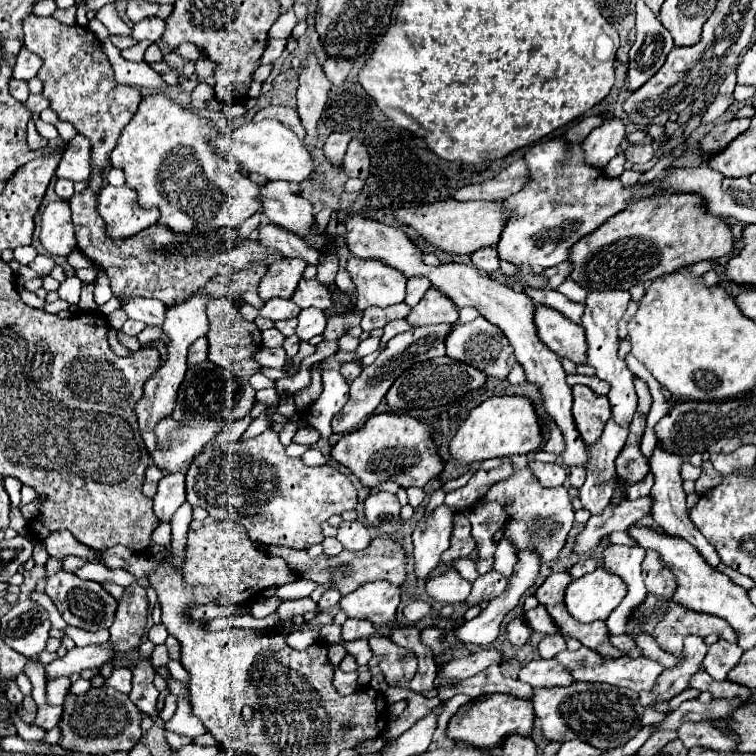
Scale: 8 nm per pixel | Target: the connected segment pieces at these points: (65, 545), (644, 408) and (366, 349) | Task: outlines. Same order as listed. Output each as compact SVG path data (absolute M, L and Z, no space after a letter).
M61 529L61 531L53 531L49 537L45 537L41 541L41 545L47 549L47 553L51 557L63 559L65 555L77 555L83 561L93 561L93 549L79 543L69 531Z
M635 379L635 389L637 389L637 395L639 395L639 413L647 415L649 409L651 409L651 395L649 395L647 383L641 381L641 379Z
M369 337L369 339L365 339L365 341L359 343L355 355L357 355L357 357L365 357L365 355L377 351L377 349L379 349L379 339L377 339L377 337Z

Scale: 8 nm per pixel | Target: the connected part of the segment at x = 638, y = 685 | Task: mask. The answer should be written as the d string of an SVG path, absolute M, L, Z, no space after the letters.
M581 647L577 651L561 651L559 655L553 657L553 661L559 661L559 665L563 665L565 669L571 669L571 675L575 677L575 681L585 681L585 683L609 683L615 687L629 687L633 691L643 691L643 689L653 689L657 677L663 671L663 665L657 661L651 661L647 657L637 657L631 659L627 655L611 659L611 657L599 657L599 653L593 653L587 647Z

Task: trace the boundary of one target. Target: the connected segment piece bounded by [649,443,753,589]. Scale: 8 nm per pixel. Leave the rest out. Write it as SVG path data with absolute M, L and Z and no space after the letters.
M659 443L655 445L653 455L651 455L651 459L649 459L649 463L651 463L651 473L655 475L655 485L653 485L653 489L651 489L651 497L653 497L653 519L657 521L657 525L659 525L665 533L683 537L685 541L689 541L691 545L695 545L695 549L701 553L701 557L703 557L711 567L715 567L717 571L725 573L731 581L735 581L737 585L741 585L741 587L745 587L745 589L753 587L753 581L751 581L749 577L739 575L735 569L731 569L731 567L727 567L727 565L721 563L721 559L719 559L719 555L713 551L711 543L695 529L693 521L689 519L689 515L687 515L687 501L685 501L687 495L685 495L685 491L683 491L683 479L681 479L681 465L683 465L683 461L685 461L683 457L675 457L673 453L667 453Z

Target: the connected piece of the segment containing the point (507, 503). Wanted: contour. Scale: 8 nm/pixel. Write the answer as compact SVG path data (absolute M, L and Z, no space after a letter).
M513 463L513 469L515 473L509 479L503 479L491 485L487 493L483 493L479 499L499 503L505 507L507 521L503 529L503 539L509 541L517 553L519 549L535 549L535 553L539 553L541 563L555 561L559 551L565 545L567 533L573 527L573 507L569 503L567 489L543 487L535 477L531 477L531 471L527 469L527 465L517 467Z

